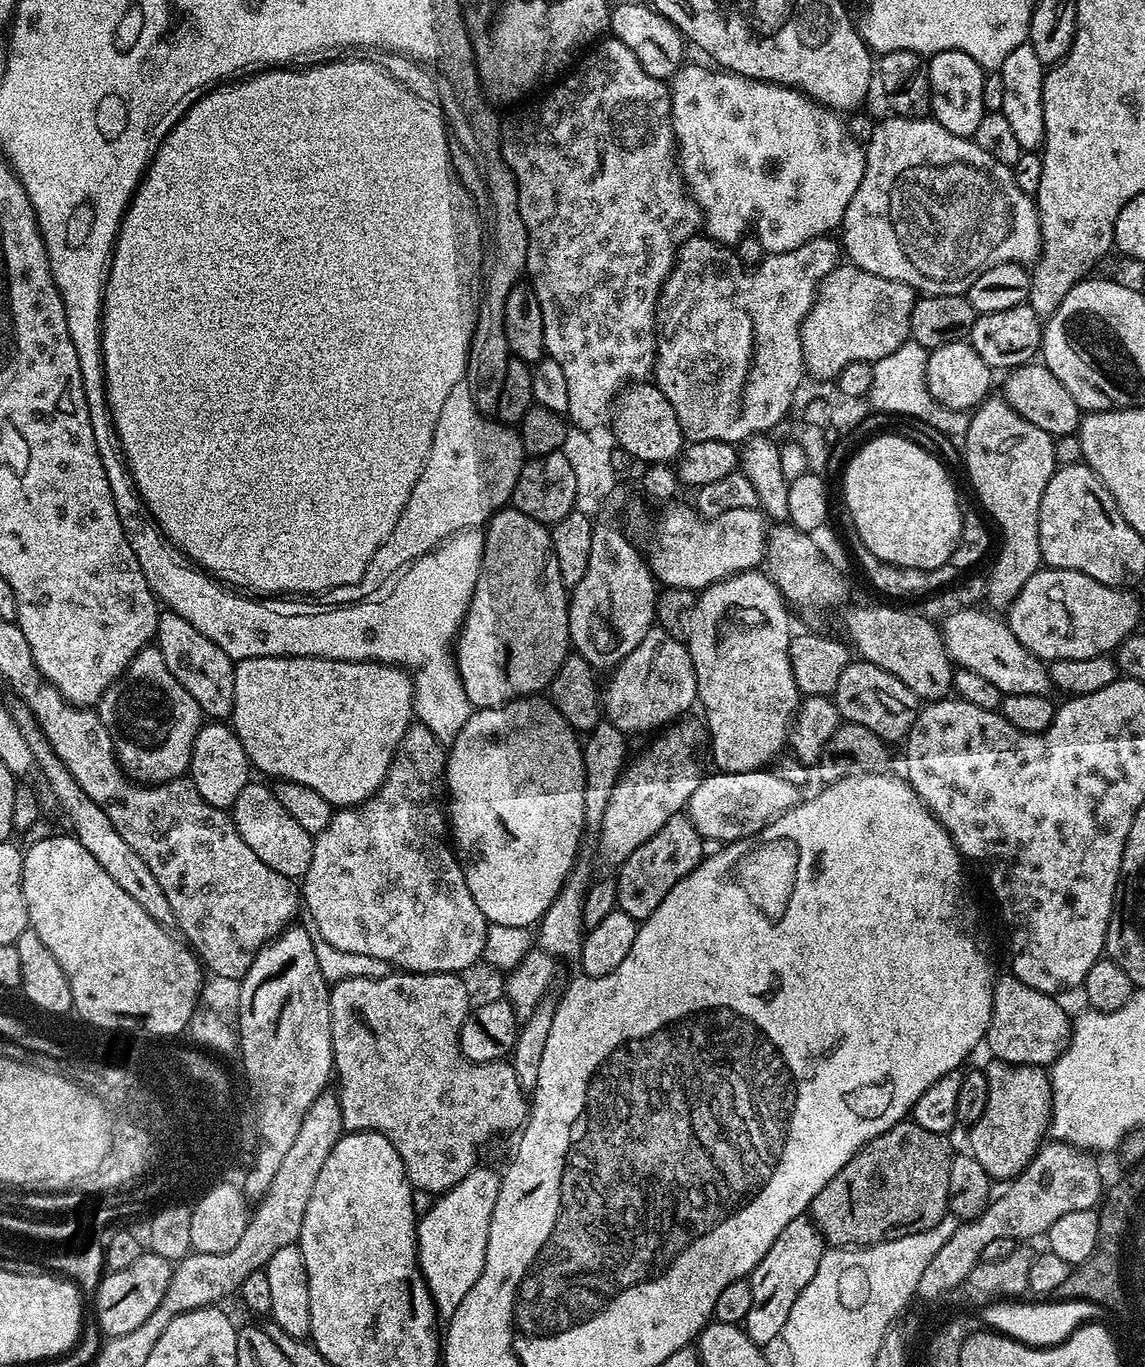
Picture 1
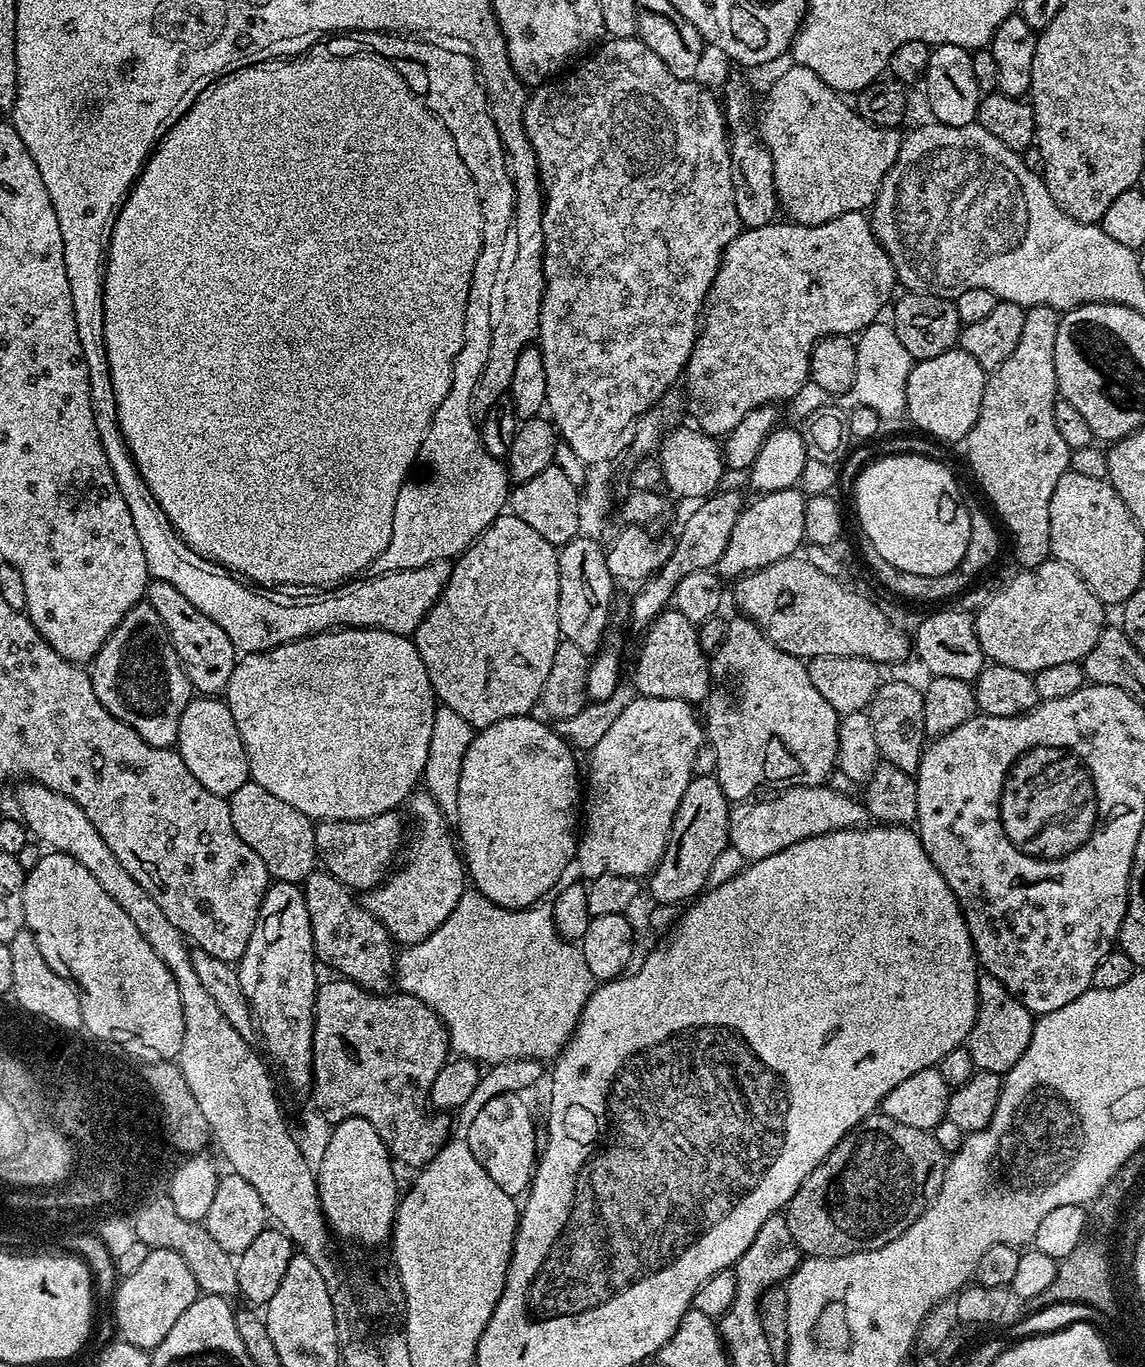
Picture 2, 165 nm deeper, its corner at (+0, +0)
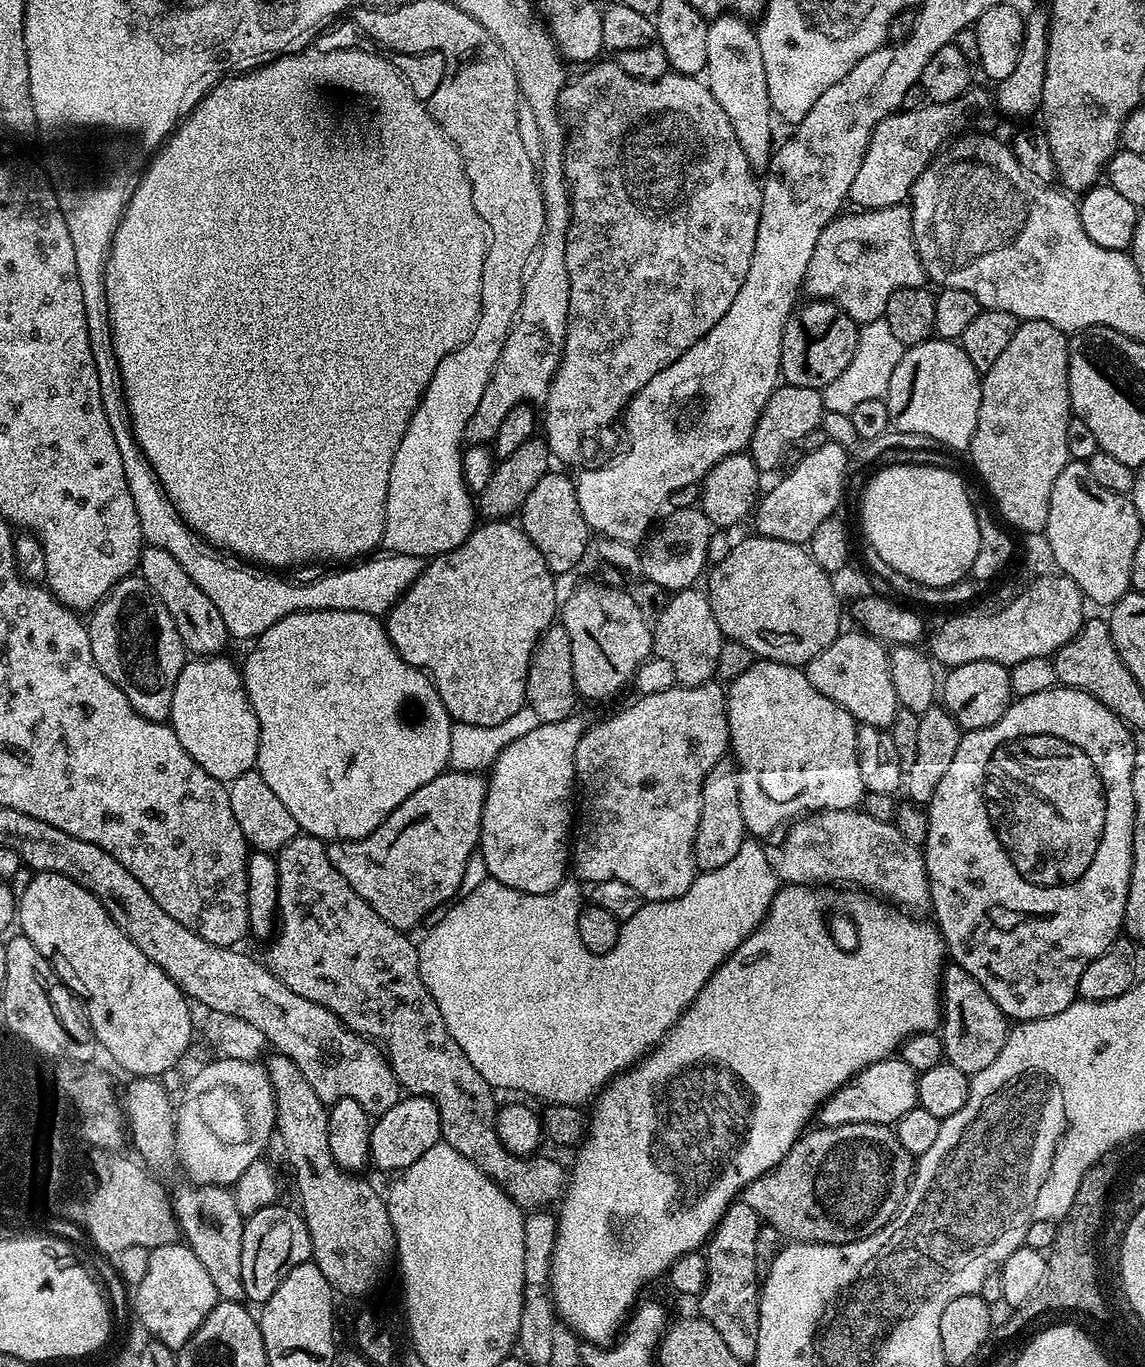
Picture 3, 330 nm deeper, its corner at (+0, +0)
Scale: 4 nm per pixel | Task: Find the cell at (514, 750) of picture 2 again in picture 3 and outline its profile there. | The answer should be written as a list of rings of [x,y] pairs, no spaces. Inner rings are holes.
[[[565,720],[562,724],[539,724],[530,734],[525,734],[523,738],[518,738],[518,742],[510,742],[498,758],[492,764],[487,773],[488,793],[484,803],[484,813],[482,814],[482,826],[480,827],[480,843],[478,854],[486,862],[486,870],[491,879],[502,882],[508,888],[517,888],[519,892],[526,894],[546,894],[554,890],[570,872],[570,833],[574,828],[574,785],[576,784],[576,751],[578,742],[576,739],[578,728],[576,724]]]

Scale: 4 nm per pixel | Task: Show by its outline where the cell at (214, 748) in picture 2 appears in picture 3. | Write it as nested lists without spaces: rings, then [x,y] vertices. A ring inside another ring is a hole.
[[[227,655],[206,656],[192,658],[185,663],[184,668],[178,674],[178,682],[174,686],[174,698],[172,699],[172,715],[170,723],[174,734],[178,734],[178,742],[182,742],[182,750],[221,782],[231,782],[238,778],[238,774],[246,774],[256,767],[256,755],[258,754],[258,742],[260,741],[260,727],[258,718],[248,701],[248,695],[244,689],[244,678],[241,669],[232,660],[227,660]]]

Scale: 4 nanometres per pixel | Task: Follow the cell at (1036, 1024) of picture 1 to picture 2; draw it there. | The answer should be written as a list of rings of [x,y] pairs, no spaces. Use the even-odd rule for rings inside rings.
[[[987,974],[978,975],[978,1006],[976,1021],[970,1030],[966,1047],[977,1070],[1003,1074],[1009,1072],[1030,1046],[1034,1013],[1026,1010],[1018,998],[1014,998],[998,982],[998,978]]]

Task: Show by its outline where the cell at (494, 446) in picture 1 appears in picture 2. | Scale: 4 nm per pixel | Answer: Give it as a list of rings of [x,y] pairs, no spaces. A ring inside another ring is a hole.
[[[354,31],[349,33],[348,38],[356,44],[357,50],[371,46],[377,48],[379,52],[387,52],[395,61],[417,60],[426,68],[429,82],[429,90],[426,95],[427,106],[444,123],[446,130],[450,130],[450,134],[454,138],[454,146],[458,146],[458,154],[462,158],[462,162],[466,162],[466,170],[470,170],[470,178],[474,178],[474,186],[478,190],[478,202],[484,219],[482,250],[478,254],[478,262],[474,262],[474,274],[470,278],[470,294],[466,298],[464,345],[462,350],[458,350],[458,358],[454,358],[452,385],[446,398],[442,398],[442,406],[438,406],[438,410],[430,422],[430,430],[420,447],[418,467],[415,469],[414,475],[404,481],[402,490],[398,490],[390,546],[386,546],[386,550],[382,550],[382,554],[378,558],[374,558],[370,569],[372,576],[385,576],[391,572],[426,566],[432,560],[451,561],[464,553],[501,516],[508,503],[510,475],[505,461],[499,456],[490,454],[482,442],[477,417],[472,414],[472,395],[474,386],[480,381],[482,370],[490,358],[490,334],[492,333],[490,330],[490,293],[494,290],[494,278],[498,274],[498,262],[502,259],[502,246],[506,243],[506,234],[512,230],[516,203],[514,202],[514,186],[504,157],[504,147],[496,129],[496,119],[492,116],[484,85],[474,82],[474,73],[477,72],[476,61],[468,55],[467,51],[457,50],[455,47],[445,46],[440,42],[425,42],[423,39],[413,38],[408,34],[391,32]]]

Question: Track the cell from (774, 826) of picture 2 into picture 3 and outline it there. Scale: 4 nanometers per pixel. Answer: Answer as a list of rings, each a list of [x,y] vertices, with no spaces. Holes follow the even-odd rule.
[[[826,810],[825,812],[813,812],[809,815],[799,817],[795,822],[787,825],[788,833],[784,836],[784,841],[777,848],[769,847],[767,849],[768,861],[772,864],[772,869],[776,871],[776,877],[781,882],[790,884],[807,884],[809,886],[821,886],[820,884],[853,884],[851,887],[856,890],[863,890],[885,902],[891,902],[893,905],[899,906],[904,910],[916,910],[912,908],[927,909],[930,904],[928,895],[928,875],[926,874],[926,866],[924,865],[924,854],[919,847],[912,845],[899,833],[895,823],[878,822],[863,810]]]

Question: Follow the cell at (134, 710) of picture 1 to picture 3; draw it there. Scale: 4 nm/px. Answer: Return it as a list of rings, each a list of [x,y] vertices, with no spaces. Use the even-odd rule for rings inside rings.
[[[136,574],[119,580],[91,609],[86,627],[98,670],[102,670],[102,674],[130,698],[130,706],[134,706],[142,718],[167,721],[172,715],[174,686],[185,666],[186,653],[170,610],[162,606],[148,583]]]

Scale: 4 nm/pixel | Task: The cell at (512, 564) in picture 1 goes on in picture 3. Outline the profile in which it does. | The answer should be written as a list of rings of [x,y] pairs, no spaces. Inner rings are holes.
[[[508,520],[481,523],[454,550],[431,557],[422,574],[386,614],[388,637],[400,657],[432,680],[457,724],[498,726],[525,707],[526,674],[540,636],[558,616],[557,577],[523,528]]]

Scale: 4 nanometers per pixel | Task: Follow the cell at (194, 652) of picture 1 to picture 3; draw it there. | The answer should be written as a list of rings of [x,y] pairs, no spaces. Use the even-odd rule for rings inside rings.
[[[145,547],[140,553],[138,575],[150,586],[150,590],[170,610],[174,618],[174,626],[178,626],[178,638],[182,638],[185,653],[196,658],[206,656],[219,656],[225,651],[224,647],[230,644],[230,637],[226,630],[226,622],[222,622],[222,614],[218,614],[214,602],[198,590],[198,582],[186,574],[182,567],[171,554],[161,548]]]

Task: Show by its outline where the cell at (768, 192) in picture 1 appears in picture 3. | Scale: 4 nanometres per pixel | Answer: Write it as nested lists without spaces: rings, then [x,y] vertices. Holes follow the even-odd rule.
[[[965,94],[941,104],[929,102],[921,108],[897,110],[878,122],[862,158],[862,166],[858,166],[858,174],[854,177],[851,203],[856,203],[853,205],[860,210],[905,203],[911,197],[914,182],[918,182],[924,167],[949,143],[950,137],[971,129],[968,127],[972,119],[980,112],[980,100],[972,95]]]

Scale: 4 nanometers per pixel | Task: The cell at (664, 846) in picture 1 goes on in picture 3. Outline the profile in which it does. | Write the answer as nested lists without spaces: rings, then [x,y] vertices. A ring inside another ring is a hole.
[[[735,759],[718,761],[706,774],[702,786],[702,810],[698,818],[698,834],[694,838],[696,866],[700,872],[713,872],[718,866],[726,866],[742,846],[746,838],[742,806],[740,805],[740,773]]]

